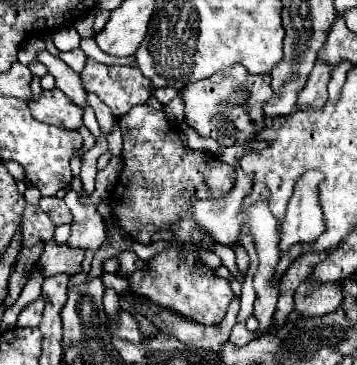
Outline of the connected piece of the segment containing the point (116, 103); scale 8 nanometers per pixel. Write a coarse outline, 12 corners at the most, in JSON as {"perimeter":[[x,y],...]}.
{"perimeter":[[92,58],[80,74],[116,118],[150,96],[166,104],[176,88],[154,88],[136,66]]}

